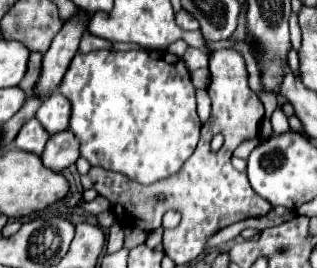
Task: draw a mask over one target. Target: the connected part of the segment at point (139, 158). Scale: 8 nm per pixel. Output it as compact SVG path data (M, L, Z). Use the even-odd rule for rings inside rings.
M168 51L78 53L60 83L60 93L72 103L70 129L80 141L80 155L88 159L90 165L122 173L142 185L176 175L184 161L194 153L200 139L202 123L196 115L196 97L190 73L184 67L184 61Z

